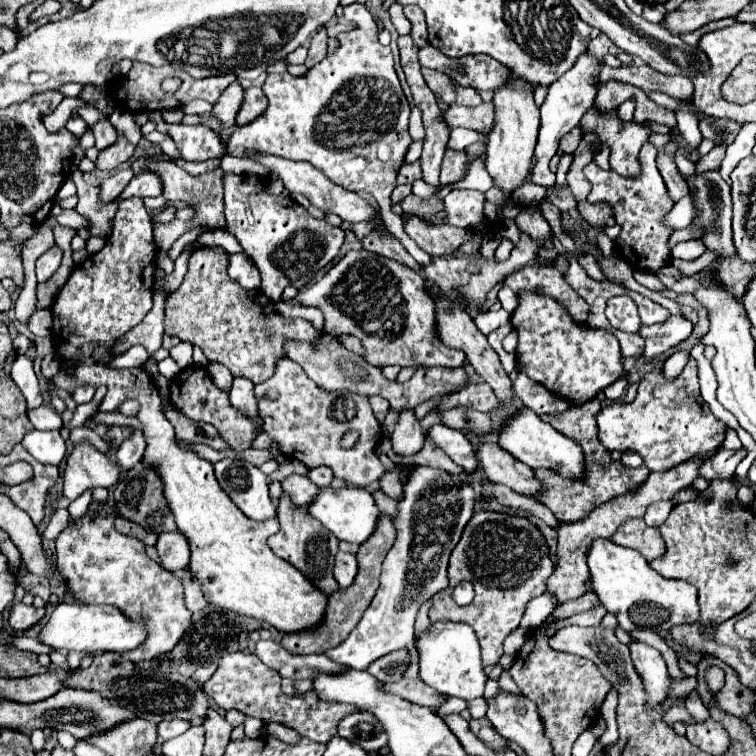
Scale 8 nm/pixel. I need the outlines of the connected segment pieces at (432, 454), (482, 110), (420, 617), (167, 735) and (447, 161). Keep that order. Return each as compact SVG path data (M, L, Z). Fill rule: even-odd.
M425 439L423 443L423 449L411 457L401 457L401 459L395 459L396 463L401 465L429 465L429 467L437 467L437 469L445 469L453 475L461 475L463 469L459 469L459 465L455 465L447 453L443 453L437 445L433 445L431 439Z
M483 101L477 107L459 107L451 105L449 111L445 111L447 125L453 127L467 127L477 133L491 133L495 125L495 105L493 101Z
M427 601L421 609L419 609L419 613L417 613L417 619L415 619L415 637L417 635L423 635L423 631L427 631L429 627L431 627L431 621L429 621L429 617L427 617L427 605L429 605L431 601Z
M163 721L163 723L159 725L159 737L161 737L163 741L169 741L169 739L179 737L181 733L185 733L189 727L191 727L191 725L189 725L187 721Z
M445 151L443 163L441 163L441 183L449 185L465 177L467 169L467 155L463 151Z

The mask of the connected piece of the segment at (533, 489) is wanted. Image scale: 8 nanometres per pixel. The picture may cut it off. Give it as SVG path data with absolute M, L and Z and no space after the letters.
M483 443L479 447L479 461L485 469L487 477L499 485L513 489L523 497L537 497L541 491L541 483L535 477L533 469L513 459L505 449L493 443Z

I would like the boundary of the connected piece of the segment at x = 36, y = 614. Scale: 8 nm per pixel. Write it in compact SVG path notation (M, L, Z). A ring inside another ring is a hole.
M15 603L13 613L9 613L9 625L13 631L27 631L35 623L39 623L45 615L45 609L37 609L35 605L25 605L25 603Z

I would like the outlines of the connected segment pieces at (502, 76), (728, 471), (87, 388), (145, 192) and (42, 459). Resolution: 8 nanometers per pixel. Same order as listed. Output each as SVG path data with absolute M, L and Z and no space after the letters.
M431 45L419 51L419 59L423 67L443 71L457 85L473 87L473 89L491 89L497 91L509 85L509 69L505 69L499 61L493 61L489 55L465 55L459 59L449 59Z
M719 449L711 459L703 461L699 467L699 477L713 481L713 479L729 479L735 475L735 467L741 463L741 459L747 455L745 449L741 451L727 451Z
M83 385L83 387L77 387L77 389L73 391L73 399L75 399L77 405L91 401L93 395L95 395L95 387L91 387L91 385Z
M147 171L133 177L131 183L125 187L125 191L119 195L119 199L123 201L125 197L157 197L161 193L163 193L161 177L153 171Z
M29 431L21 445L39 461L39 463L51 463L51 465L59 465L65 459L65 441L61 439L59 431Z

